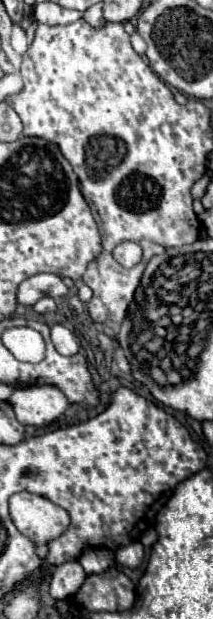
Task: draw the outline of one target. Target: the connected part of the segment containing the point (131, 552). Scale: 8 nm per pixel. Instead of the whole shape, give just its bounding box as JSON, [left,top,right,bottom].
[116,541,144,569]

